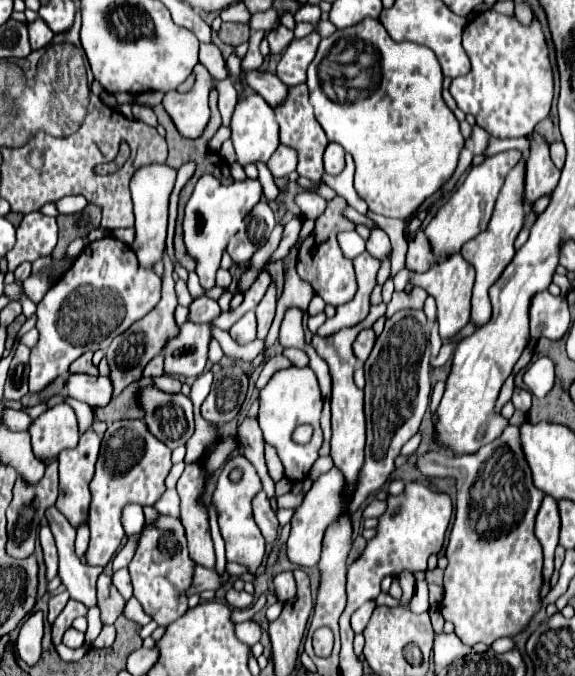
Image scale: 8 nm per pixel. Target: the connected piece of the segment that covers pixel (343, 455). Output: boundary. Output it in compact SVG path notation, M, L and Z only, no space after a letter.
M380 303L376 307L372 307L370 315L358 323L358 327L344 327L340 329L336 335L330 337L322 337L318 333L314 333L312 337L312 347L316 349L316 353L328 363L330 367L330 377L332 377L332 459L334 465L344 473L346 481L352 485L354 479L358 477L358 471L364 463L364 441L366 441L366 425L364 425L364 393L354 385L354 369L356 369L356 357L352 355L352 343L358 335L360 329L364 327L372 327L374 321L386 313L386 305Z

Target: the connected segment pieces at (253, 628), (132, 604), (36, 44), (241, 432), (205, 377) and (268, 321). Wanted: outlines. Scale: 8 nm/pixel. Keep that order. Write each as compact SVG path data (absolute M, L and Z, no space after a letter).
M244 621L244 623L238 623L236 625L236 637L246 643L246 645L254 645L260 641L262 637L262 625L256 623L256 621Z
M134 597L126 602L122 615L124 615L126 619L138 623L138 625L146 625L146 623L150 621L150 617L144 613L144 609L140 607L140 603L138 603Z
M36 19L34 23L28 23L28 31L30 31L30 45L32 45L34 51L48 45L54 37L54 33L48 29L48 25L42 19Z
M246 417L240 425L238 425L238 441L242 443L242 455L256 467L262 485L264 485L264 493L268 497L274 497L274 481L270 479L268 471L266 471L266 463L264 463L264 437L258 425L258 417Z
M207 371L205 373L202 373L200 376L197 377L197 380L195 380L195 382L191 387L191 392L189 395L191 401L193 402L193 407L194 407L194 402L203 402L206 399L207 395L210 392L211 385L213 383L213 378L214 374L212 373L212 371Z
M272 283L264 295L264 299L260 301L260 305L256 307L256 317L258 317L258 339L266 339L268 329L272 325L276 313L276 285Z

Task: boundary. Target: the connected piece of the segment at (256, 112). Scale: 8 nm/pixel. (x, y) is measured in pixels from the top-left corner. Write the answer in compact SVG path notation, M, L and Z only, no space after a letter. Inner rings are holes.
M256 93L244 97L242 101L238 101L234 115L232 115L232 143L238 155L238 163L246 165L246 163L254 163L254 161L268 161L272 157L272 153L276 151L276 147L280 145L280 125L276 123L276 113L274 109Z

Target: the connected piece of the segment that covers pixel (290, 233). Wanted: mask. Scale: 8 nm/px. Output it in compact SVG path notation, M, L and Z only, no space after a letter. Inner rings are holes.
M296 217L296 219L292 219L292 221L288 221L288 223L284 225L282 241L280 241L278 249L272 253L270 261L276 261L276 259L280 259L280 257L286 257L288 249L290 249L290 247L296 243L296 239L298 239L298 231L300 231L300 227L302 227L302 219L300 219L300 217Z

